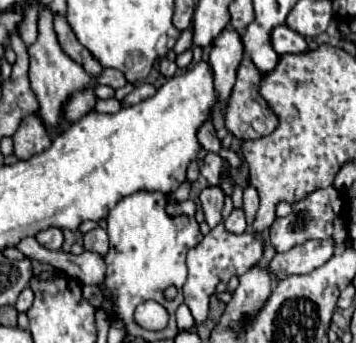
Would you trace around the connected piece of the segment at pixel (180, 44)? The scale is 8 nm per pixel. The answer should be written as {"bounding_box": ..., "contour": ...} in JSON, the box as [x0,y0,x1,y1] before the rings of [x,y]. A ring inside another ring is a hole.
{"bounding_box":[174,22,193,54],"contour":[[[193,22],[190,26],[190,30],[184,30],[182,32],[182,36],[178,38],[178,42],[176,42],[176,46],[174,46],[174,52],[176,54],[182,54],[184,50],[191,49],[193,47]]]}

